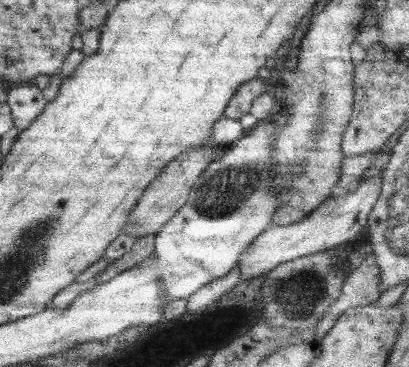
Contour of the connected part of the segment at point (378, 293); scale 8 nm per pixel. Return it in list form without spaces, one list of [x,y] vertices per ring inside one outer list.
[[[371,253],[356,269],[351,271],[344,282],[341,298],[320,319],[316,336],[314,336],[317,342],[335,326],[338,318],[346,310],[377,302],[384,293],[382,282],[381,267],[374,253]]]

